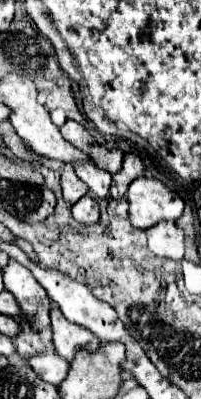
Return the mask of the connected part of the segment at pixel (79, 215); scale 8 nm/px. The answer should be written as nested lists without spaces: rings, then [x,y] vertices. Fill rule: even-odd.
[[[85,195],[81,197],[73,207],[71,207],[71,213],[73,213],[73,219],[81,225],[97,225],[99,223],[99,205],[93,197]]]

